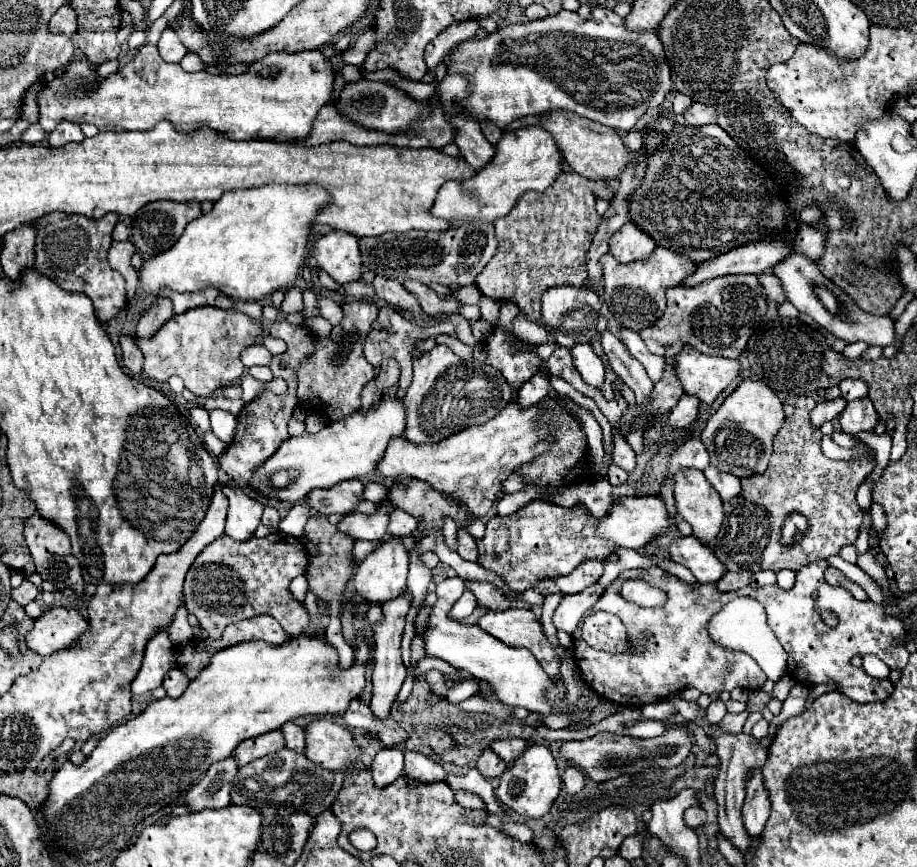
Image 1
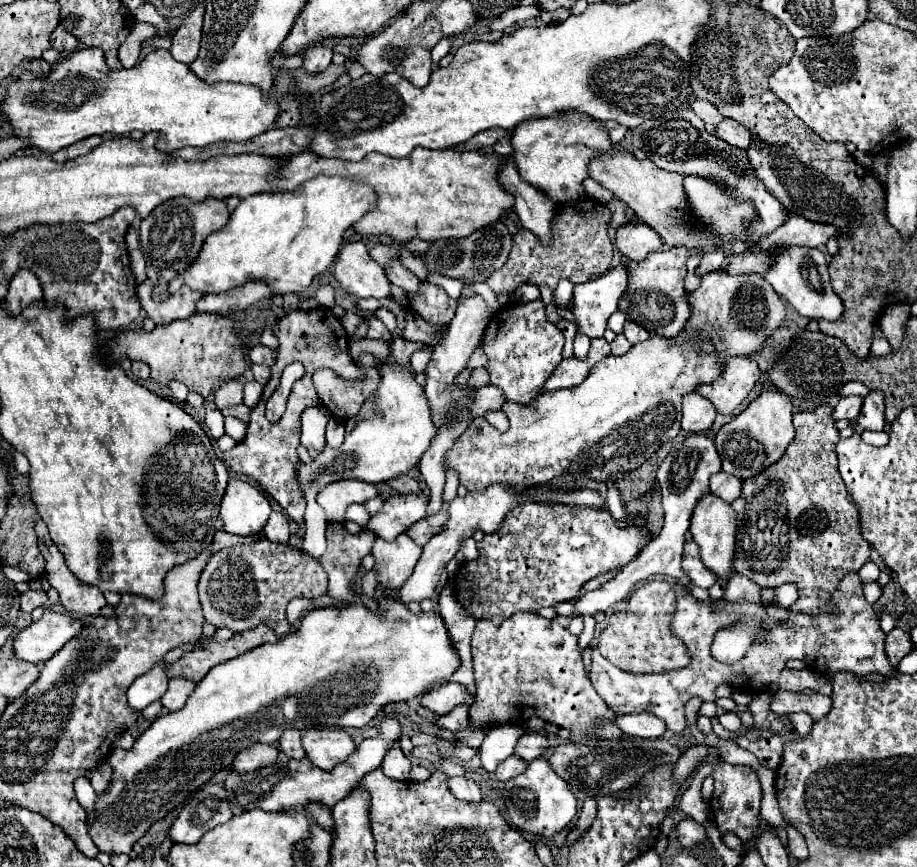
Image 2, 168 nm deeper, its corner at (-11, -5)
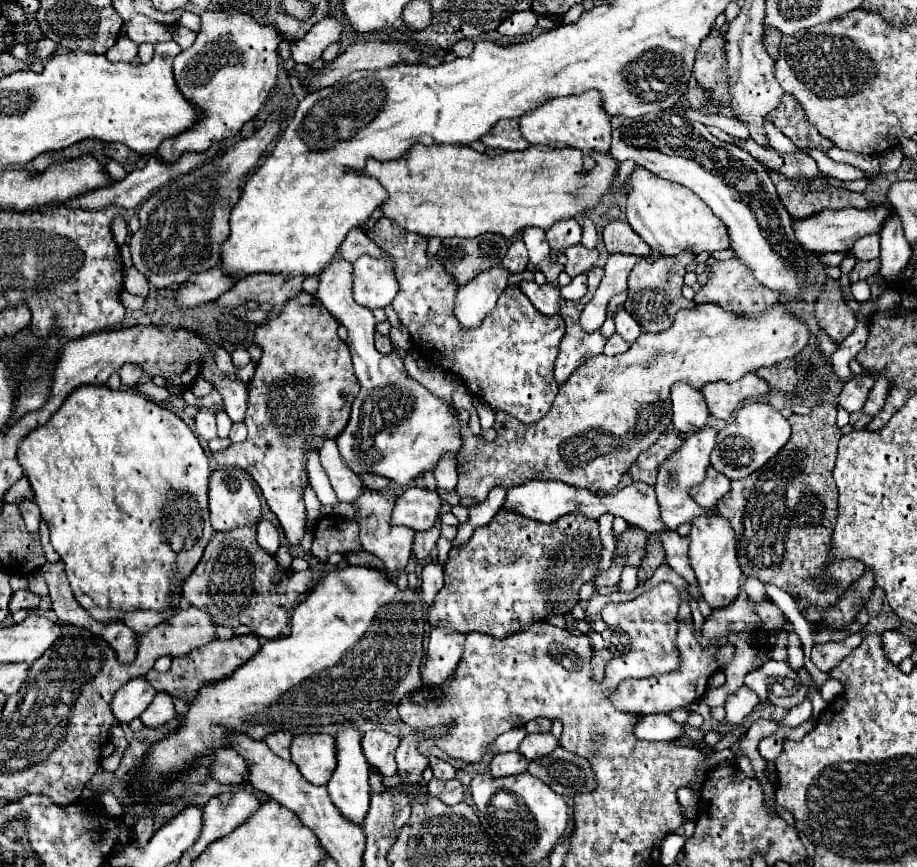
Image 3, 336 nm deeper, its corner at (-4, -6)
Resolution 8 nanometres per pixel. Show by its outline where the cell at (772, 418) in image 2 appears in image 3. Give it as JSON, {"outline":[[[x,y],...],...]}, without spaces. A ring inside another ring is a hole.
{"outline":[[[751,402],[745,404],[733,422],[729,422],[723,430],[717,434],[717,444],[711,454],[711,466],[727,476],[729,480],[741,480],[755,470],[759,470],[767,460],[771,460],[789,440],[791,426],[787,418],[781,416],[779,410],[775,410],[767,402]]]}

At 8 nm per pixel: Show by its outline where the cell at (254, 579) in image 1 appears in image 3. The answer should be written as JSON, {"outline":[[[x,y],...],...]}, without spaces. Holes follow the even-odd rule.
{"outline":[[[243,526],[237,530],[229,530],[229,532],[217,532],[211,538],[201,562],[195,566],[193,574],[183,584],[183,598],[191,606],[197,606],[199,610],[207,612],[215,624],[229,626],[229,628],[237,628],[243,624],[243,626],[249,626],[259,638],[273,640],[273,638],[281,636],[281,630],[287,624],[293,608],[299,602],[303,602],[311,594],[311,590],[313,590],[313,570],[311,568],[301,570],[301,572],[285,570],[269,552],[265,552],[257,544],[255,526]],[[275,576],[281,578],[277,584],[273,582]]]}

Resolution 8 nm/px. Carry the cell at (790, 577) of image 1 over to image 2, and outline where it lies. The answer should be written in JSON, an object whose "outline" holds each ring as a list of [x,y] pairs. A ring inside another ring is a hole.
{"outline":[[[786,583],[786,585],[780,585],[780,587],[774,589],[774,599],[772,599],[772,603],[788,609],[790,605],[796,603],[796,599],[798,599],[798,589],[796,589],[796,585]]]}

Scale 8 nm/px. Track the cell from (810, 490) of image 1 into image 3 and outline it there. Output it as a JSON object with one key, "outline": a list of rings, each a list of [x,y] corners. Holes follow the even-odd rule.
{"outline":[[[827,402],[815,404],[805,416],[791,414],[789,424],[793,428],[793,434],[789,442],[781,448],[781,452],[773,456],[761,470],[755,470],[749,478],[731,482],[729,494],[725,494],[725,498],[721,498],[721,502],[717,504],[717,512],[727,518],[735,530],[737,560],[743,574],[759,578],[763,584],[773,584],[791,592],[799,612],[811,606],[815,606],[817,610],[837,606],[845,590],[865,572],[861,560],[841,560],[831,554],[833,530],[837,522],[837,486],[831,474],[835,466],[837,442],[841,438],[841,430],[835,418],[837,408]]]}

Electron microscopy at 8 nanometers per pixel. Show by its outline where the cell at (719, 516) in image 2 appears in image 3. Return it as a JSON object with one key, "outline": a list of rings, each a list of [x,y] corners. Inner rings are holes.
{"outline":[[[709,514],[709,516],[697,516],[691,520],[691,532],[689,532],[689,560],[695,570],[701,596],[711,606],[727,606],[727,602],[733,602],[737,596],[737,590],[741,588],[741,568],[737,566],[737,550],[735,550],[735,534],[731,524],[721,514]]]}

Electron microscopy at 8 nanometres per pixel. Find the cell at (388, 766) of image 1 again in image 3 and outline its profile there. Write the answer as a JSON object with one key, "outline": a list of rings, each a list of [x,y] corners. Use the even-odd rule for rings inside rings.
{"outline":[[[371,730],[363,736],[365,742],[361,742],[363,752],[371,766],[375,766],[383,776],[395,776],[397,764],[395,764],[395,750],[399,746],[399,738],[383,732],[383,730]]]}

